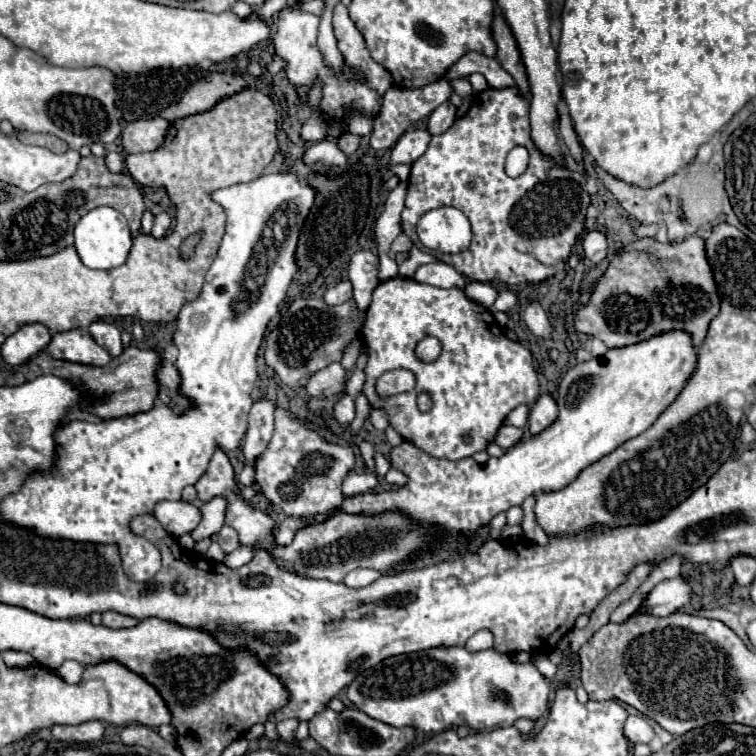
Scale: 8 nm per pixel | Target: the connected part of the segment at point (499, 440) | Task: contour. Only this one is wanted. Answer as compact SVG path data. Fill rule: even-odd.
M503 425L503 427L497 431L495 443L497 443L501 449L509 449L509 447L513 447L521 437L523 437L523 429L517 429L517 427L511 427L511 425Z

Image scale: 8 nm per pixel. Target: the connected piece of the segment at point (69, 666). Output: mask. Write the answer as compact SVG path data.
M65 661L55 673L67 683L79 683L83 675L83 667L77 661Z

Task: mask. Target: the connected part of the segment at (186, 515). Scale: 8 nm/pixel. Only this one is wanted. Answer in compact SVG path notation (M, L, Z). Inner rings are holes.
M161 501L157 503L153 515L163 525L163 529L175 537L191 533L201 521L199 507L187 501Z

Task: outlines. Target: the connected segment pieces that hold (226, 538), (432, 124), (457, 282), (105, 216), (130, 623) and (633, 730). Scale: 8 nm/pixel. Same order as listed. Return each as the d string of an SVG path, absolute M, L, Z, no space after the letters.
M223 525L221 531L219 531L219 545L223 547L225 553L231 553L239 547L239 539L237 539L237 533L229 527L229 525Z
M443 103L443 105L439 105L433 113L431 113L431 117L429 117L429 121L427 121L427 131L431 133L431 135L441 135L441 133L445 133L451 125L453 125L453 121L455 121L455 107L451 105L451 103Z
M431 263L431 265L419 265L413 279L417 283L427 283L435 287L465 287L463 275L447 263Z
M97 207L83 215L75 225L75 249L89 269L113 269L125 263L131 249L131 231L127 219L113 207Z
M105 611L103 613L103 625L111 627L111 629L121 629L121 627L135 627L139 621L115 611Z
M629 715L627 721L625 721L625 737L631 743L649 743L655 737L655 733L645 719Z

